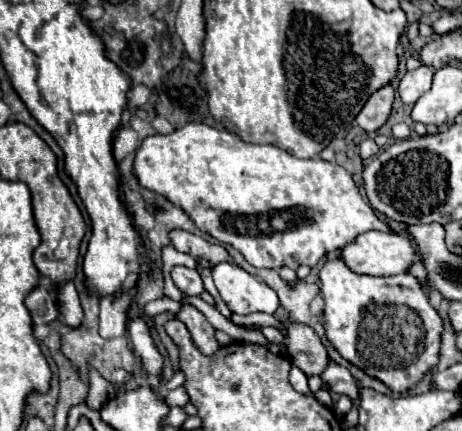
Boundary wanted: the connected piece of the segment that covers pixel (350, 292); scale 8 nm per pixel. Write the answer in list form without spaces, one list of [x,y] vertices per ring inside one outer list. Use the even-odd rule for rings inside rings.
[[[328,258],[320,270],[320,292],[324,298],[324,328],[328,342],[340,352],[344,360],[364,370],[370,378],[384,382],[394,392],[414,388],[424,374],[428,374],[440,356],[444,324],[440,314],[430,306],[428,292],[422,282],[408,272],[389,276],[362,276],[352,272],[342,258]]]

